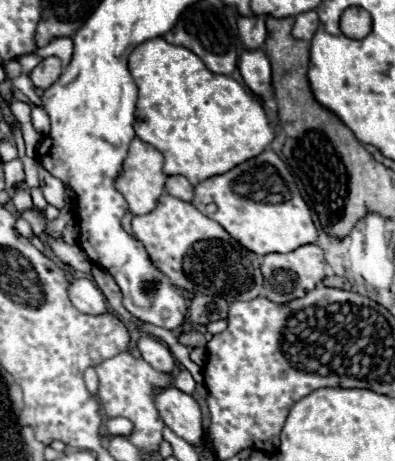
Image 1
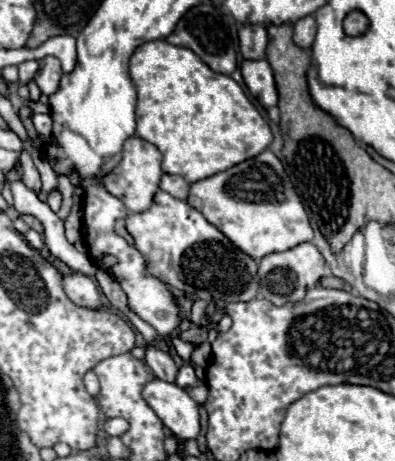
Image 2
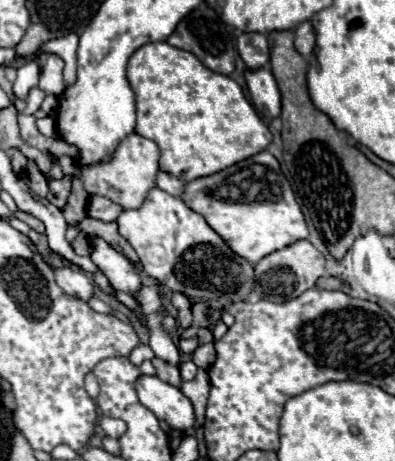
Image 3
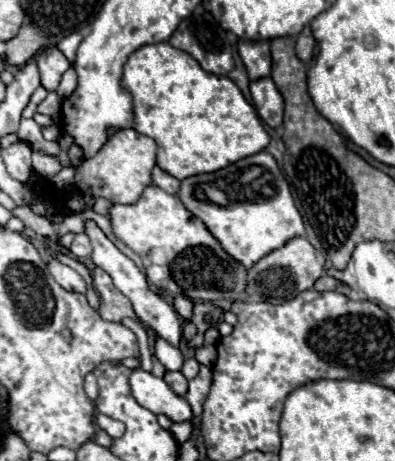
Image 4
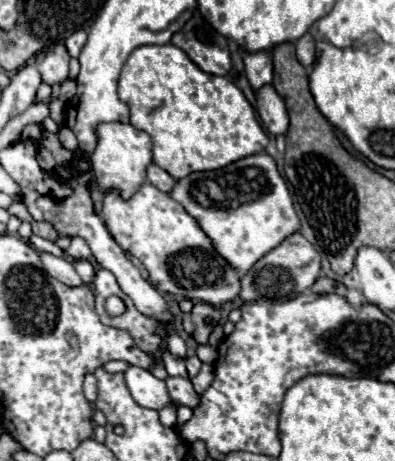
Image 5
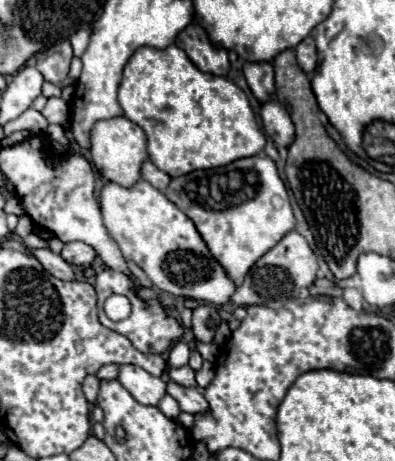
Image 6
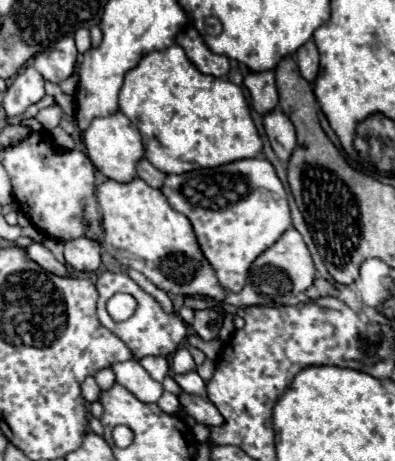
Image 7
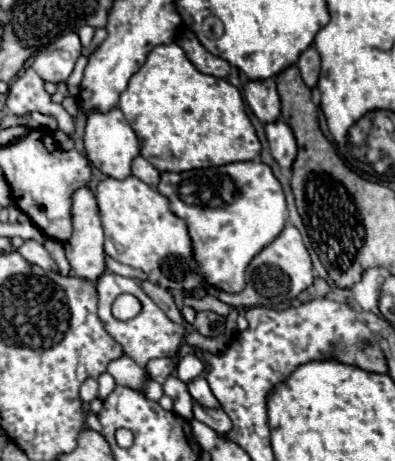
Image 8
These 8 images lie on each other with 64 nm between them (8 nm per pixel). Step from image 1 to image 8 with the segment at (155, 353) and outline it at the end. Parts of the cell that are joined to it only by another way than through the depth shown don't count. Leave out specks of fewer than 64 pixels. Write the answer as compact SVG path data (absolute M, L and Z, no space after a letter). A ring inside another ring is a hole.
M194 402L194 418L208 424L212 430L216 430L222 436L226 436L232 430L232 420L228 420L228 414L220 408L210 410L210 408L204 408L198 402Z

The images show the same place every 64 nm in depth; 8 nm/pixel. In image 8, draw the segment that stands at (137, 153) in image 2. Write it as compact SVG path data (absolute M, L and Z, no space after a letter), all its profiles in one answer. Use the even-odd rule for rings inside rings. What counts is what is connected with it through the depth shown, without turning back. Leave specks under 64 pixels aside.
M112 108L108 112L100 112L100 110L92 110L88 114L88 122L86 122L86 134L84 134L84 146L86 146L86 156L88 160L106 176L112 178L126 178L130 174L130 164L132 160L140 154L140 142L134 134L134 130L130 128L130 124L126 122L124 114L120 112L120 108Z

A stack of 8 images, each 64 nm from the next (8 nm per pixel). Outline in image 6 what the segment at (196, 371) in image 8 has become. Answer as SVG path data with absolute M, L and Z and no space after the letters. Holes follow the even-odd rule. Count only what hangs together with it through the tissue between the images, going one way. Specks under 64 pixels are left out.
M180 340L172 346L170 356L168 356L168 364L172 368L182 368L182 366L188 366L188 358L190 358L190 348Z

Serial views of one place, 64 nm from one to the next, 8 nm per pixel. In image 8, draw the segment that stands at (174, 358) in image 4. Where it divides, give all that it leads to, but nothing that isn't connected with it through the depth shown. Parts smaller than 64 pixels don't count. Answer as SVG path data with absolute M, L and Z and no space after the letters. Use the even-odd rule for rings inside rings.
M204 376L196 378L194 382L188 384L188 390L192 394L192 398L198 402L198 404L204 404L206 408L220 408L220 402L216 400L216 396L212 396L212 390L208 388L208 382Z

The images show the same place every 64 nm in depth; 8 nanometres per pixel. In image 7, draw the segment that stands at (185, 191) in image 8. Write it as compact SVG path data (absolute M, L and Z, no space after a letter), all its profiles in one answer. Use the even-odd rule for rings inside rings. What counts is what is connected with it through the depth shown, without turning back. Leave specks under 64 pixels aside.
M260 156L236 160L218 168L170 174L160 190L170 206L192 222L200 250L212 264L216 278L226 292L240 292L244 288L250 264L258 254L270 248L292 222L286 190L274 172L274 166Z

